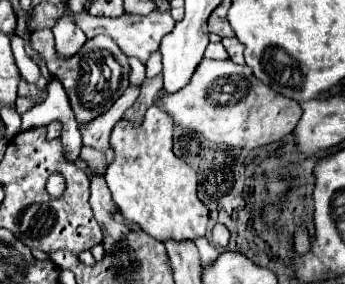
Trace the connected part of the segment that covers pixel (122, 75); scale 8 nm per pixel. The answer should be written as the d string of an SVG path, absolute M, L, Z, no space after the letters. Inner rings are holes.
M50 29L32 33L32 47L36 51L40 51L40 55L46 59L48 71L52 75L56 75L60 79L60 83L64 85L70 105L72 105L72 111L74 111L80 127L94 121L98 115L106 113L112 107L112 103L128 89L128 73L130 73L128 59L120 51L120 47L112 39L108 39L106 35L86 41L84 47L72 59L60 59L56 55L54 37L52 37ZM90 67L94 67L94 77L90 73Z

